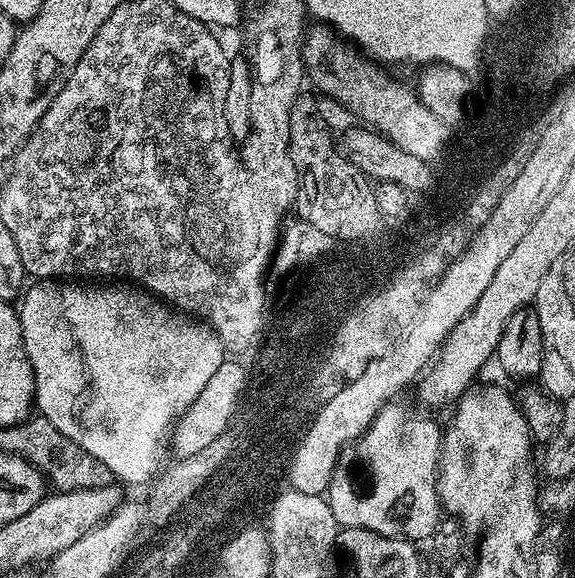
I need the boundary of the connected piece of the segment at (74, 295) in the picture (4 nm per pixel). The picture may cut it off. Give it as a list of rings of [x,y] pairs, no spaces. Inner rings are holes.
[[[59,278],[38,279],[23,292],[22,298],[19,300],[18,314],[22,325],[22,341],[26,349],[26,357],[30,357],[30,365],[34,369],[35,410],[38,412],[39,418],[50,421],[50,425],[54,425],[54,429],[58,429],[58,433],[70,437],[70,441],[74,441],[74,445],[82,445],[82,449],[86,449],[86,453],[90,453],[90,457],[98,457],[98,461],[102,461],[102,465],[106,465],[108,474],[113,480],[121,479],[121,481],[116,480],[121,484],[151,484],[162,470],[162,464],[165,462],[165,460],[163,461],[164,442],[167,439],[169,442],[174,424],[180,416],[185,415],[191,409],[194,401],[202,393],[202,389],[206,389],[210,377],[214,377],[214,373],[218,373],[218,365],[225,362],[222,341],[207,323],[197,321],[195,318],[173,309],[169,304],[139,286],[83,287],[80,283],[83,282],[61,281]]]

